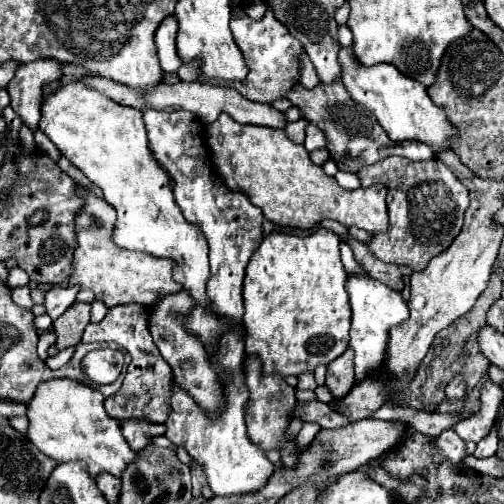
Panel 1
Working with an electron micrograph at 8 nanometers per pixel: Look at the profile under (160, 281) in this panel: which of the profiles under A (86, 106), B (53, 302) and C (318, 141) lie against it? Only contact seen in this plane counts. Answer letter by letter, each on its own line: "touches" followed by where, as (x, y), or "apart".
A: touches (139, 250)
B: touches (74, 285)
C: apart

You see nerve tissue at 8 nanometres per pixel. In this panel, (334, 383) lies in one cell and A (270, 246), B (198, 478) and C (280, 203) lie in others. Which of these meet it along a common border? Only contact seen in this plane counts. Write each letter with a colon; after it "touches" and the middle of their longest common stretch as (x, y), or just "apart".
A: touches (337, 357)
B: apart
C: apart

